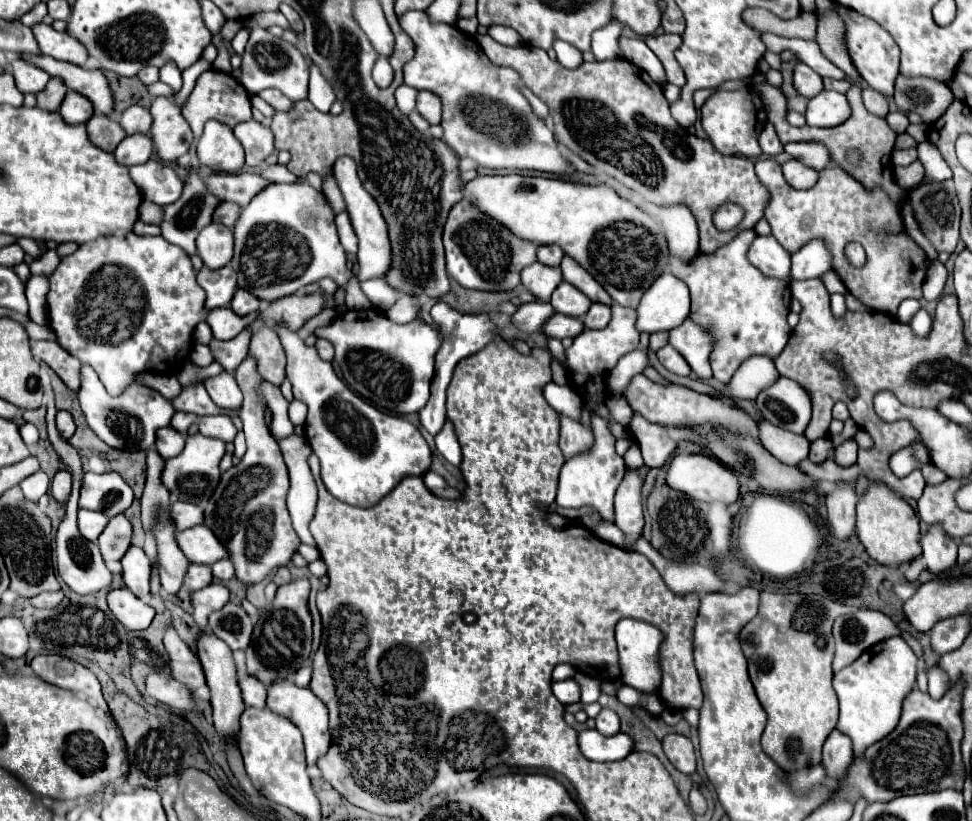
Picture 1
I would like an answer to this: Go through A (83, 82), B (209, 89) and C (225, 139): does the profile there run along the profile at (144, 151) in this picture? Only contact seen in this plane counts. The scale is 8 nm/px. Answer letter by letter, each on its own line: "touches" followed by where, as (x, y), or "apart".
A: apart
B: apart
C: apart

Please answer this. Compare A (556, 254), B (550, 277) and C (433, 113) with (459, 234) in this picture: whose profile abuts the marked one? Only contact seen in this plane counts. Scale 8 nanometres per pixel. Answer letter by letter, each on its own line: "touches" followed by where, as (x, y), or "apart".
A: touches (536, 253)
B: touches (522, 270)
C: apart

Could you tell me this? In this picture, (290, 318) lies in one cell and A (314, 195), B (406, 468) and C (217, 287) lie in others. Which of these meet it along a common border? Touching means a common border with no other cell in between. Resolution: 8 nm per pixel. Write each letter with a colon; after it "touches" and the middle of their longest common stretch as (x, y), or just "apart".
A: touches (284, 296)
B: touches (286, 325)
C: apart

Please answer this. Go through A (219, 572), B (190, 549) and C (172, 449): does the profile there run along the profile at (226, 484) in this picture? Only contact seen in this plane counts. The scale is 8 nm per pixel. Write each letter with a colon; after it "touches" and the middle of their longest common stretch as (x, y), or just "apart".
A: touches (232, 565)
B: touches (217, 539)
C: apart

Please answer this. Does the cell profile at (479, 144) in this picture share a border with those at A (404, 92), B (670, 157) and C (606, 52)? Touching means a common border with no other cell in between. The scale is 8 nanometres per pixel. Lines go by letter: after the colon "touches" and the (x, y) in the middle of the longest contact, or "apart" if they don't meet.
A: touches (410, 86)
B: touches (496, 64)
C: apart

